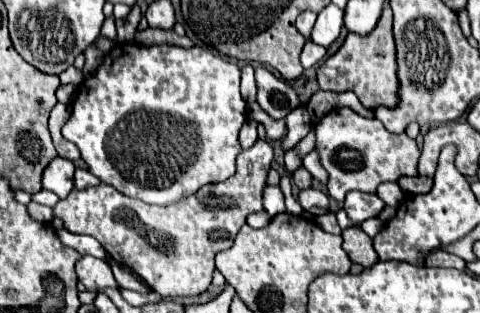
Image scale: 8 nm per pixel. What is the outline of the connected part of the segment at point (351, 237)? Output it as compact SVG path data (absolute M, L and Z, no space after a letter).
M347 228L343 230L341 236L343 236L343 248L353 262L361 264L363 268L369 268L379 260L373 248L373 240L361 228Z

